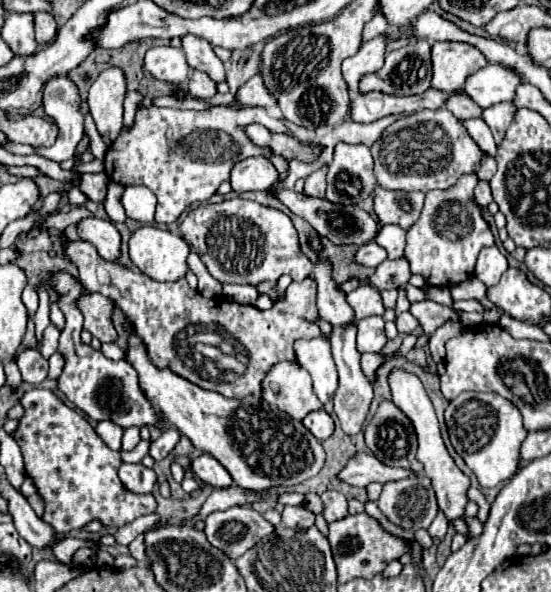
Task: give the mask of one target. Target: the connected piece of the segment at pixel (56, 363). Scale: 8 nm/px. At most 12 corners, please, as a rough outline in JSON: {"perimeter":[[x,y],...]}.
{"perimeter":[[55,352],[50,362],[48,378],[58,378],[64,368],[62,354]]}

